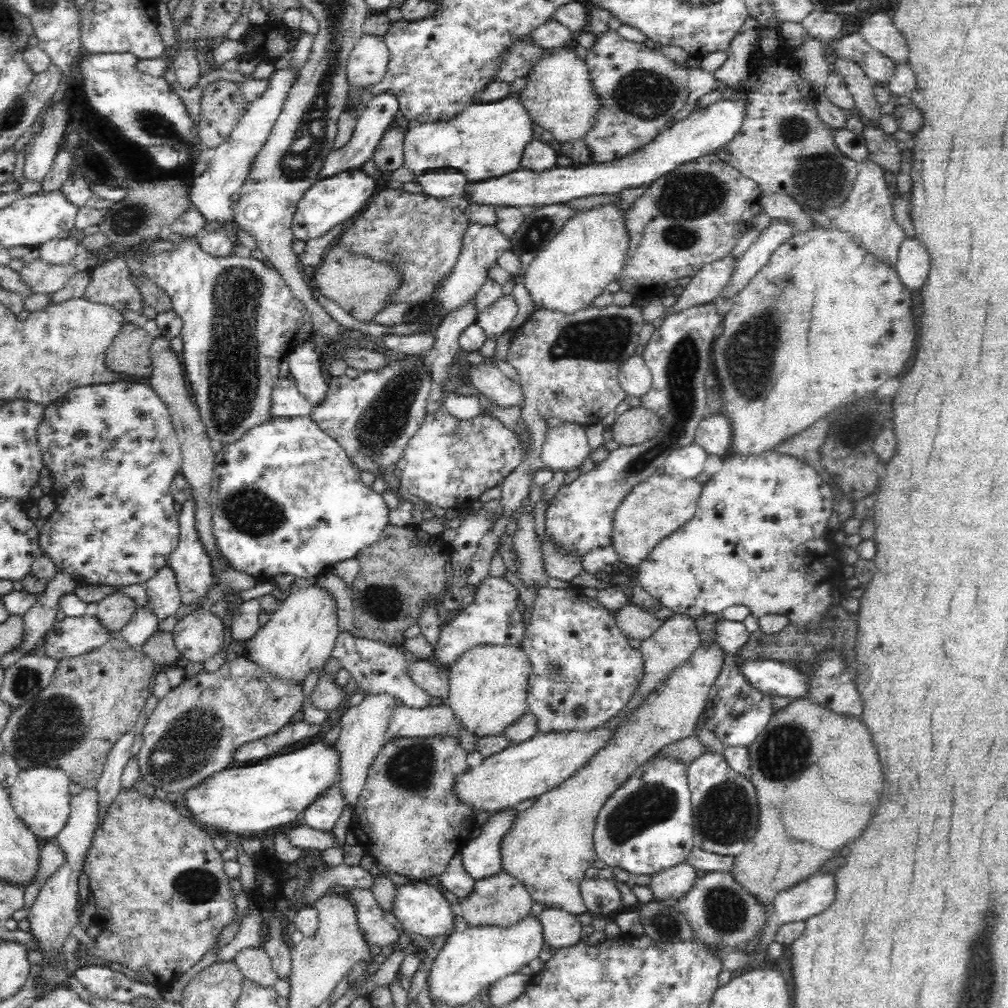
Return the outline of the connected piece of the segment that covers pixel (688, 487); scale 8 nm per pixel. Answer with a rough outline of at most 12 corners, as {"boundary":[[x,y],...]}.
{"boundary":[[664,472],[612,514],[618,560],[640,566],[696,516],[702,484]]}

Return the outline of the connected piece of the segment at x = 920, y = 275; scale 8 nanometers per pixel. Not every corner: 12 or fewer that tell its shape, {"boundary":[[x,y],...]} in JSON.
{"boundary":[[916,238],[900,244],[894,270],[904,288],[920,290],[930,256]]}

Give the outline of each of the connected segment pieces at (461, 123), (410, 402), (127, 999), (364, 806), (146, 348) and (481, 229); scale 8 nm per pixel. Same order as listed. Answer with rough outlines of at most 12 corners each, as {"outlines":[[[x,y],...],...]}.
{"outlines":[[[520,94],[414,122],[404,168],[468,184],[522,170],[534,120]],[[432,372],[332,378],[312,422],[364,472],[392,472]],[[80,966],[74,976],[102,1000],[158,1000],[158,986],[134,982],[106,966]],[[456,736],[388,742],[350,830],[410,880],[444,874],[474,810]],[[122,324],[106,350],[110,372],[152,378],[154,336]],[[472,224],[460,258],[436,298],[436,334],[448,312],[458,310],[490,280],[488,268],[510,250],[498,226]]]}

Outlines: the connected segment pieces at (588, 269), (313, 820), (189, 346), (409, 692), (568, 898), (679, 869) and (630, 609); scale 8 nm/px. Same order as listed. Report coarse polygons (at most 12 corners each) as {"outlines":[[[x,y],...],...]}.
{"outlines":[[[580,212],[536,254],[536,308],[576,314],[618,280],[628,218]],[[338,786],[304,810],[306,826],[332,832],[346,806]],[[198,236],[130,258],[182,318],[210,440],[272,420],[312,318],[266,260]],[[342,632],[332,658],[366,696],[430,708],[410,674],[416,658]],[[720,640],[678,664],[590,762],[518,814],[502,872],[534,904],[588,912],[606,800],[690,738]],[[678,864],[650,878],[654,902],[680,900],[696,868]],[[636,604],[614,618],[628,640],[650,640],[664,624]]]}

